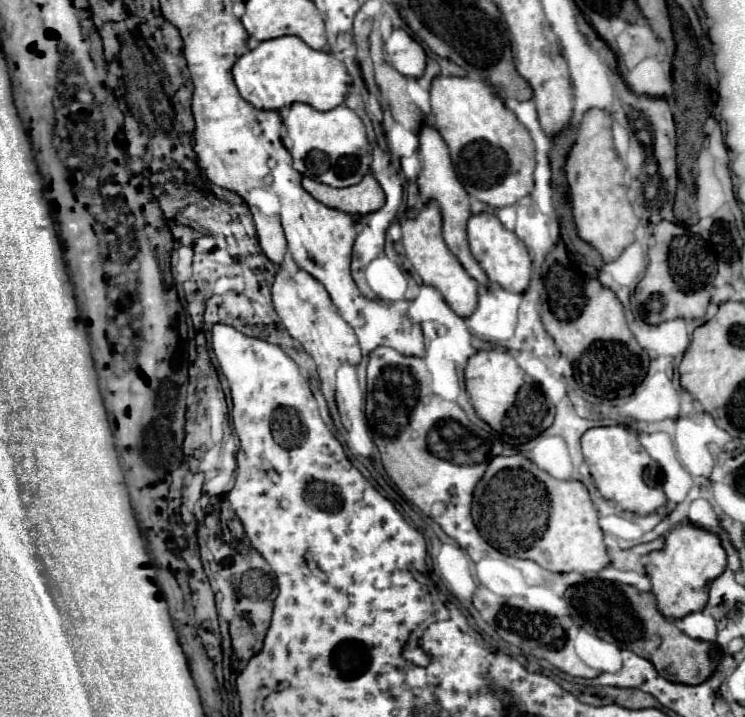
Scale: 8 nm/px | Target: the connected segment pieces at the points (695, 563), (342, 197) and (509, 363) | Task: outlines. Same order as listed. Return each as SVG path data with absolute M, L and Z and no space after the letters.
M694 523L676 525L668 535L660 551L652 551L646 557L646 573L652 581L652 593L656 595L658 609L668 619L682 619L694 611L702 611L708 603L710 583L726 569L726 551L720 537Z
M366 175L358 185L344 189L324 185L308 177L302 179L302 185L316 201L350 215L366 215L370 211L378 211L378 207L384 203L384 191L372 175Z
M482 349L476 351L464 369L464 383L468 397L476 409L476 415L486 421L492 429L502 431L502 419L506 411L512 407L518 389L524 383L524 371L518 367L514 357L508 351L494 351L494 349Z

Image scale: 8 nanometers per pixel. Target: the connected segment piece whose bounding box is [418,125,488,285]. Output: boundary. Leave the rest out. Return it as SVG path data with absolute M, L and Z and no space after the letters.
M422 127L422 135L420 135L420 149L418 149L420 157L422 157L422 173L418 177L418 187L420 187L420 197L422 203L426 205L430 199L438 201L440 209L442 209L442 221L444 221L444 241L448 245L448 249L458 257L458 261L462 263L462 267L468 271L468 275L472 279L476 279L480 285L488 283L486 273L482 271L482 267L478 265L478 261L470 255L470 247L468 247L468 237L466 237L466 223L470 219L470 199L466 195L466 191L462 191L462 185L458 183L458 177L454 175L454 167L450 161L450 151L444 143L444 139L438 135L438 131L434 131L432 127Z

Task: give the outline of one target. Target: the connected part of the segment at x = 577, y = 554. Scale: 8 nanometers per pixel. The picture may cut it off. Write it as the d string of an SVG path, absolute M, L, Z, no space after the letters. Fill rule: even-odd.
M524 455L494 457L490 461L488 471L484 473L484 477L480 479L474 491L472 517L480 535L494 549L502 551L504 555L530 559L548 571L588 573L588 571L600 571L610 563L606 545L602 539L602 529L598 525L598 511L586 487L580 481L554 479Z

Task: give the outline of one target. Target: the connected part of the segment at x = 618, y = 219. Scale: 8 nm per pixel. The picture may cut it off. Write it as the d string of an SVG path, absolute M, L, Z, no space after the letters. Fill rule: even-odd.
M588 109L578 129L578 139L568 155L566 177L572 195L572 213L578 235L600 251L604 261L616 261L620 253L634 241L638 217L626 197L624 163L612 141L612 117L602 109Z

